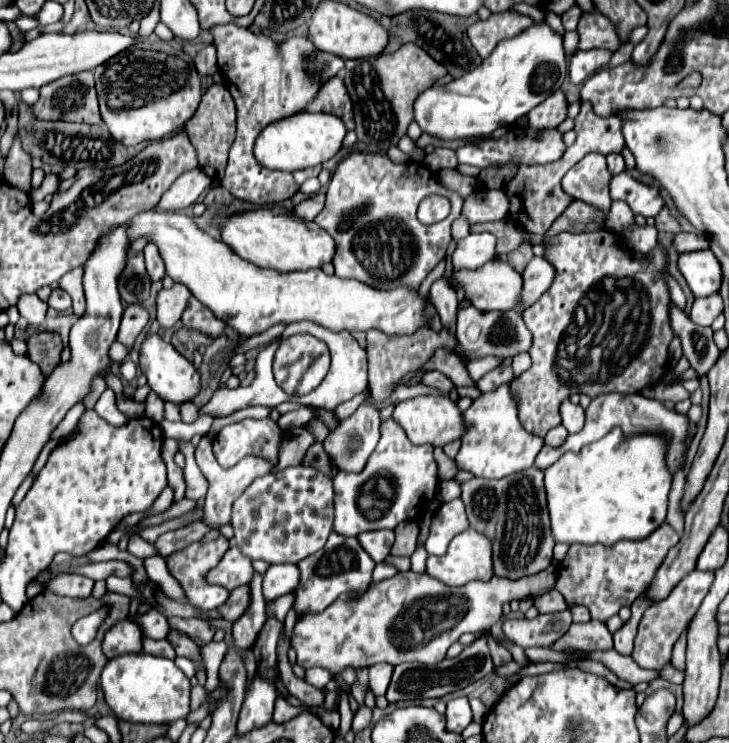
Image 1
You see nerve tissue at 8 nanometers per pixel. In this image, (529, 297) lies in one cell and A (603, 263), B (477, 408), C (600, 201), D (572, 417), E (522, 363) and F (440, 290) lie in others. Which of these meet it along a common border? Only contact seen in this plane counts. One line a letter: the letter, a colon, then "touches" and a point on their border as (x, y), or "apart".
A: touches (550, 284)
B: apart
C: apart
D: apart
E: apart
F: apart

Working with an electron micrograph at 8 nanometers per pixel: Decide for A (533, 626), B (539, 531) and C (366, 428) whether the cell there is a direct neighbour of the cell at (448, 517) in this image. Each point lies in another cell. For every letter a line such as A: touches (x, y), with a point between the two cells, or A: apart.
A: apart
B: touches (465, 512)
C: apart

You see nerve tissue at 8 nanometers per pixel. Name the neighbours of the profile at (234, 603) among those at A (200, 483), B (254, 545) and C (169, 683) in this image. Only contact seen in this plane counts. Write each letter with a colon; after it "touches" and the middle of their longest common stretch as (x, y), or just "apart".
A: apart
B: apart
C: apart

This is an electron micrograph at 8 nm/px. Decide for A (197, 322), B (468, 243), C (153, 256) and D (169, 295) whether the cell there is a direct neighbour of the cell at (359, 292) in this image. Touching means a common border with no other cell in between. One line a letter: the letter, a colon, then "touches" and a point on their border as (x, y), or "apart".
A: touches (211, 311)
B: apart
C: touches (159, 254)
D: touches (186, 287)

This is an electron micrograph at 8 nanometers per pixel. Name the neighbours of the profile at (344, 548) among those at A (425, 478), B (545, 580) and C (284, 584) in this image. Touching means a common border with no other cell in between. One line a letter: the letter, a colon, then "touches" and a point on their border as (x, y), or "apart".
A: touches (343, 534)
B: touches (336, 600)
C: touches (299, 577)

